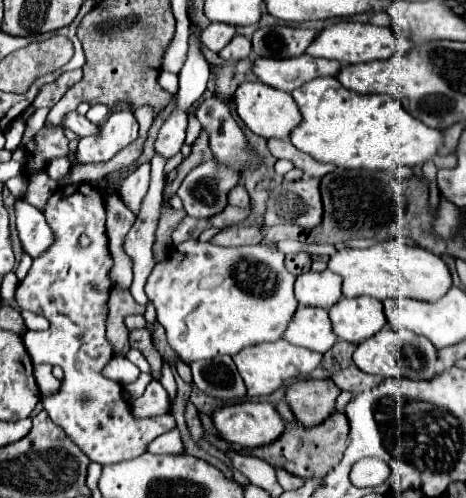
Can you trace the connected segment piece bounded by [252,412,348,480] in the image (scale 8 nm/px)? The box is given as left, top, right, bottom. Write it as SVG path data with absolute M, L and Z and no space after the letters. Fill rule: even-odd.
M334 412L326 422L322 422L316 428L304 428L298 422L294 422L286 432L272 444L256 448L252 454L270 462L272 466L286 468L288 472L308 480L308 478L322 478L326 476L342 458L348 438L348 420L344 414Z

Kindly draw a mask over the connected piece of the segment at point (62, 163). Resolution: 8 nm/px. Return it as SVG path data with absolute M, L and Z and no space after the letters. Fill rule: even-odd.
M60 157L52 160L47 168L48 174L50 174L56 182L60 182L60 180L70 172L70 162L68 162L65 157Z

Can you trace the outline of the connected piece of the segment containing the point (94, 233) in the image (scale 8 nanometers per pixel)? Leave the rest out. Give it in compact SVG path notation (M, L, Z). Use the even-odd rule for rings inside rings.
M84 182L76 190L60 188L50 196L44 218L54 232L54 244L34 258L28 276L16 290L16 302L22 310L50 320L48 330L24 334L24 344L32 362L56 364L64 370L64 380L56 398L44 398L42 404L52 422L62 426L90 460L106 466L138 458L156 436L176 428L176 420L172 414L134 420L130 404L124 400L122 386L102 374L104 366L114 356L114 346L106 338L108 296L114 288L110 270L114 260L108 248L104 194ZM80 234L88 234L92 240L90 246L78 246Z

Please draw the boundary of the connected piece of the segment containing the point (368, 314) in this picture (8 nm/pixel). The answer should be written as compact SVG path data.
M370 296L344 298L330 308L330 320L340 340L360 344L386 326L384 306Z

